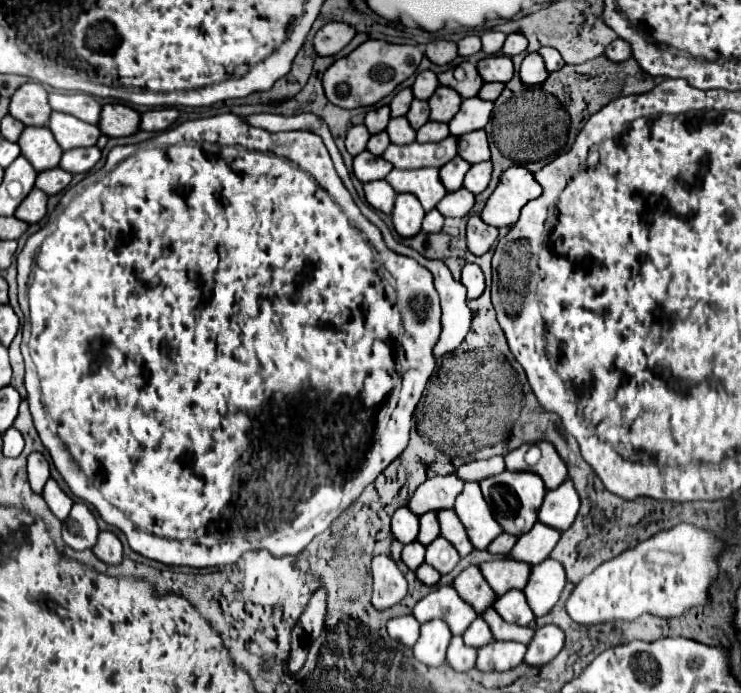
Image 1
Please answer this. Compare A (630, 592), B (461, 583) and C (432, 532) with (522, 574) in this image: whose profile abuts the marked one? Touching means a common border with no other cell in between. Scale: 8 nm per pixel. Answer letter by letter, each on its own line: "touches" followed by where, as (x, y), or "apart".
A: apart
B: touches (486, 581)
C: apart

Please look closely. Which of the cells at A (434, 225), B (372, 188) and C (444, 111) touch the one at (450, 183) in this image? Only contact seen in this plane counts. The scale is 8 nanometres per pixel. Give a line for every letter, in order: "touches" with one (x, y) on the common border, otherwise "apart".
A: apart
B: apart
C: apart

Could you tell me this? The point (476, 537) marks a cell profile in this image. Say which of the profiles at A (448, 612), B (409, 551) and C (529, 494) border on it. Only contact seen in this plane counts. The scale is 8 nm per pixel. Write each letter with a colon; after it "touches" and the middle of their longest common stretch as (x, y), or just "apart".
A: apart
B: apart
C: touches (489, 508)

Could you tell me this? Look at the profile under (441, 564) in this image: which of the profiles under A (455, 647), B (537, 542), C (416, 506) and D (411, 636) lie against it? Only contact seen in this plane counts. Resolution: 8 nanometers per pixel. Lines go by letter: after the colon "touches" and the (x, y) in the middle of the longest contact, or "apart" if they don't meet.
A: apart
B: apart
C: apart
D: apart

